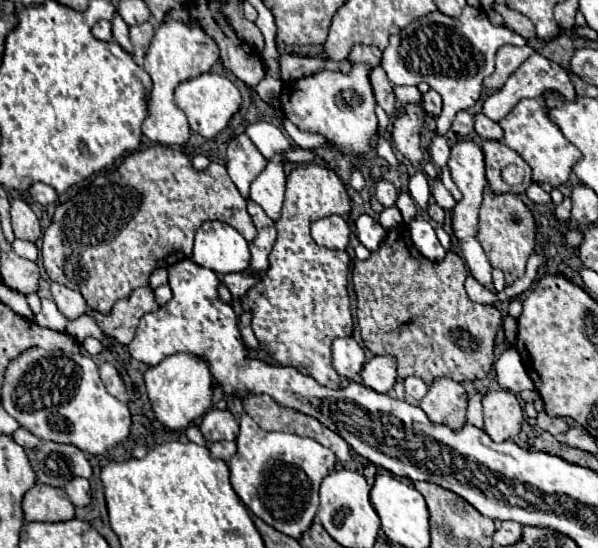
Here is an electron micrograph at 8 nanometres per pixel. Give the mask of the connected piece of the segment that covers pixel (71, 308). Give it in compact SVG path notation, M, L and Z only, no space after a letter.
M52 283L52 297L54 297L54 303L58 305L60 313L70 321L78 319L80 315L86 315L86 311L88 311L84 297L78 291L66 289L64 285Z

